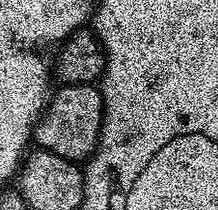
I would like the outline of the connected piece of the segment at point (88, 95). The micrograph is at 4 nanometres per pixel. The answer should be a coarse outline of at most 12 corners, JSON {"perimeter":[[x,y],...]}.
{"perimeter":[[95,84],[54,89],[33,140],[86,162],[99,147],[103,93]]}

